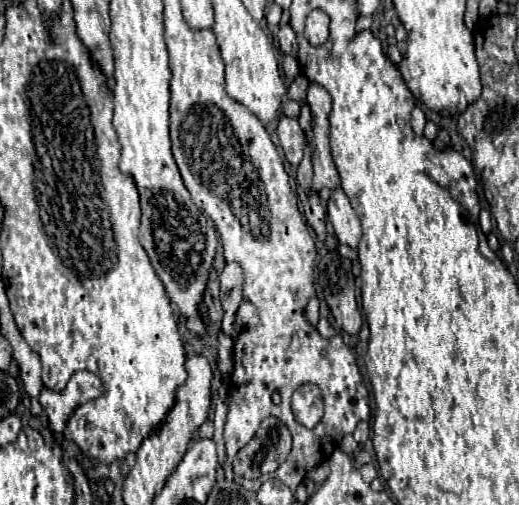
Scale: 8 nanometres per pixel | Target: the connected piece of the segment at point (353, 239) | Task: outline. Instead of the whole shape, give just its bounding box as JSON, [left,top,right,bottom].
[327,188,361,250]

